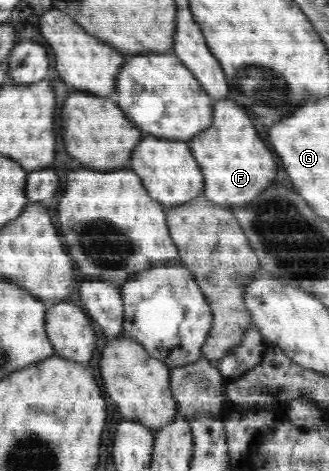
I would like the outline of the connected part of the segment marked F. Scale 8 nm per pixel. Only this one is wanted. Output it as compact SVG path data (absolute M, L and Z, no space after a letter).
M231 98L214 100L214 122L189 142L195 160L206 177L203 196L221 207L243 207L254 202L275 182L277 156L267 148L255 129L249 114Z

